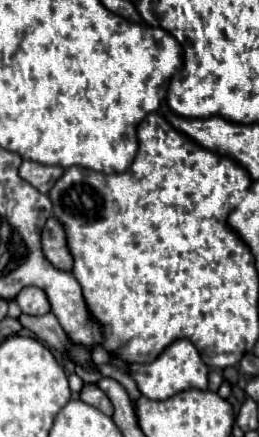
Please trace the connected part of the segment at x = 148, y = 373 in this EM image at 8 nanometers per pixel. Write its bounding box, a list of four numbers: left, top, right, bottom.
[127,339,209,399]

